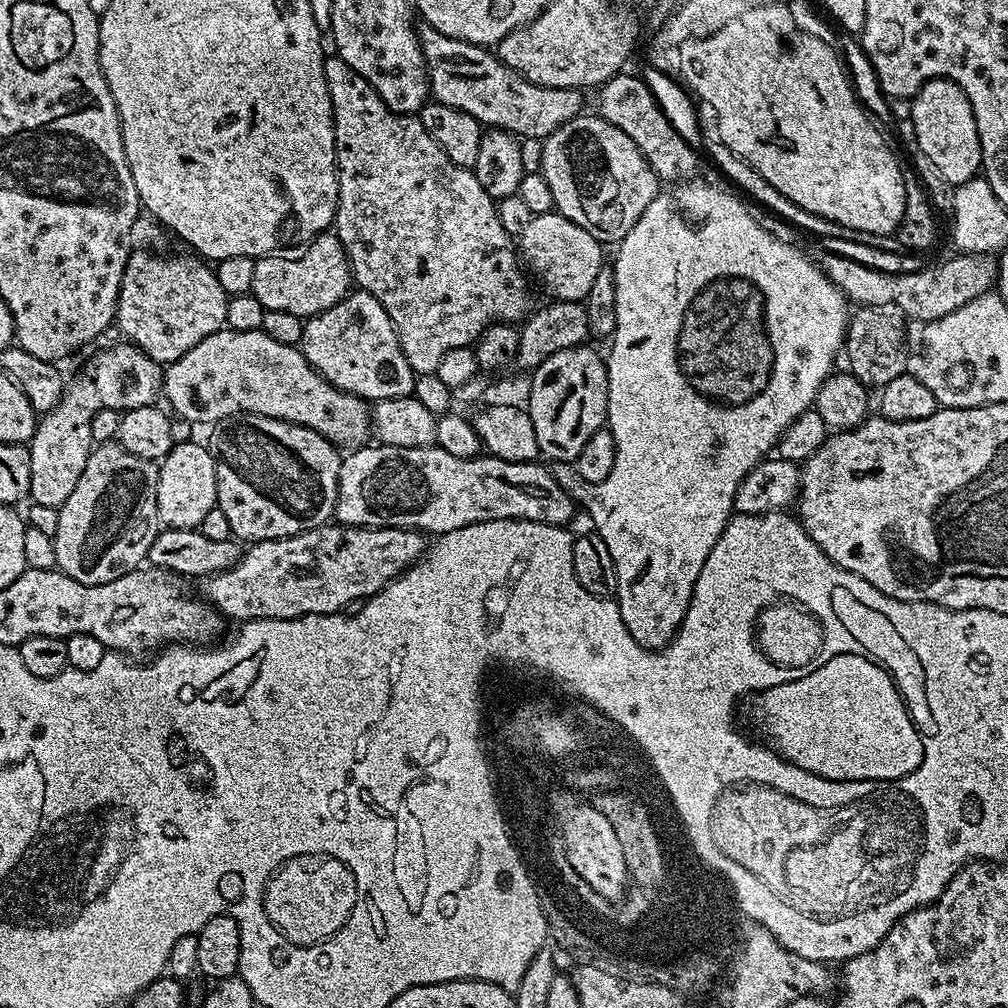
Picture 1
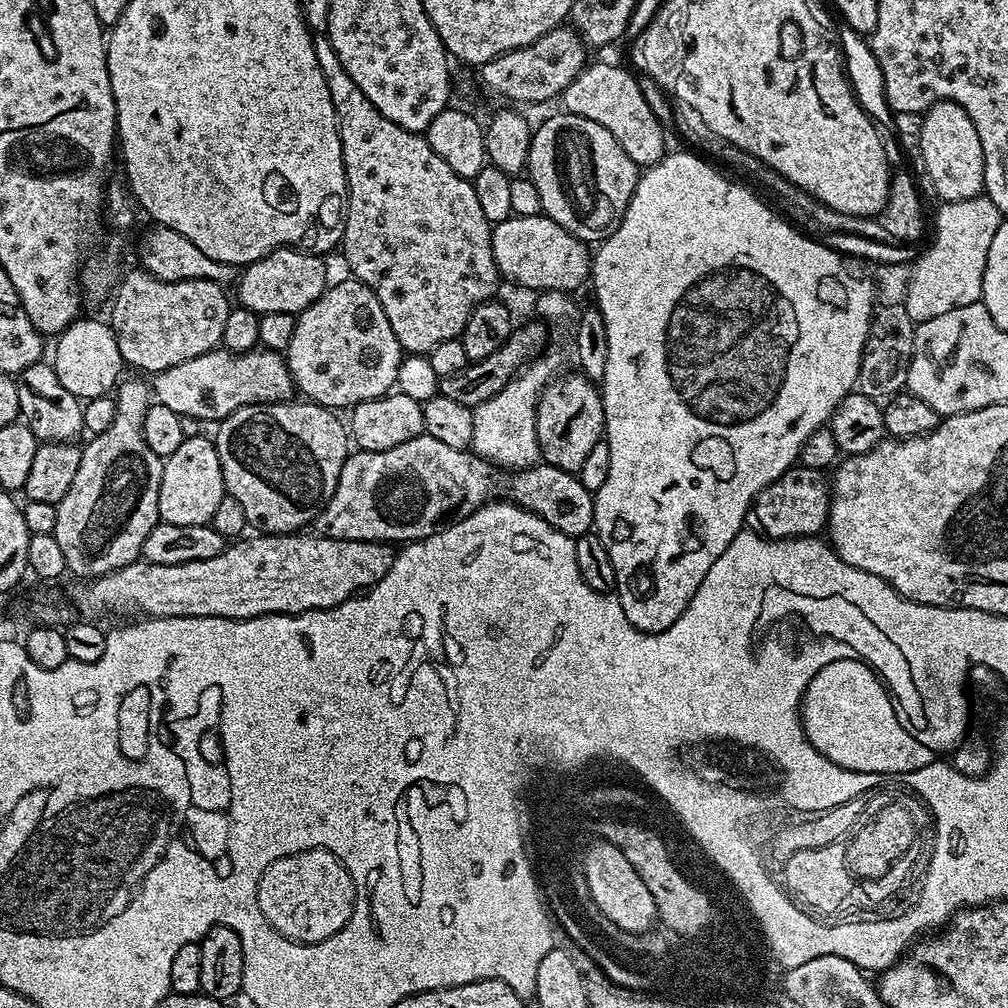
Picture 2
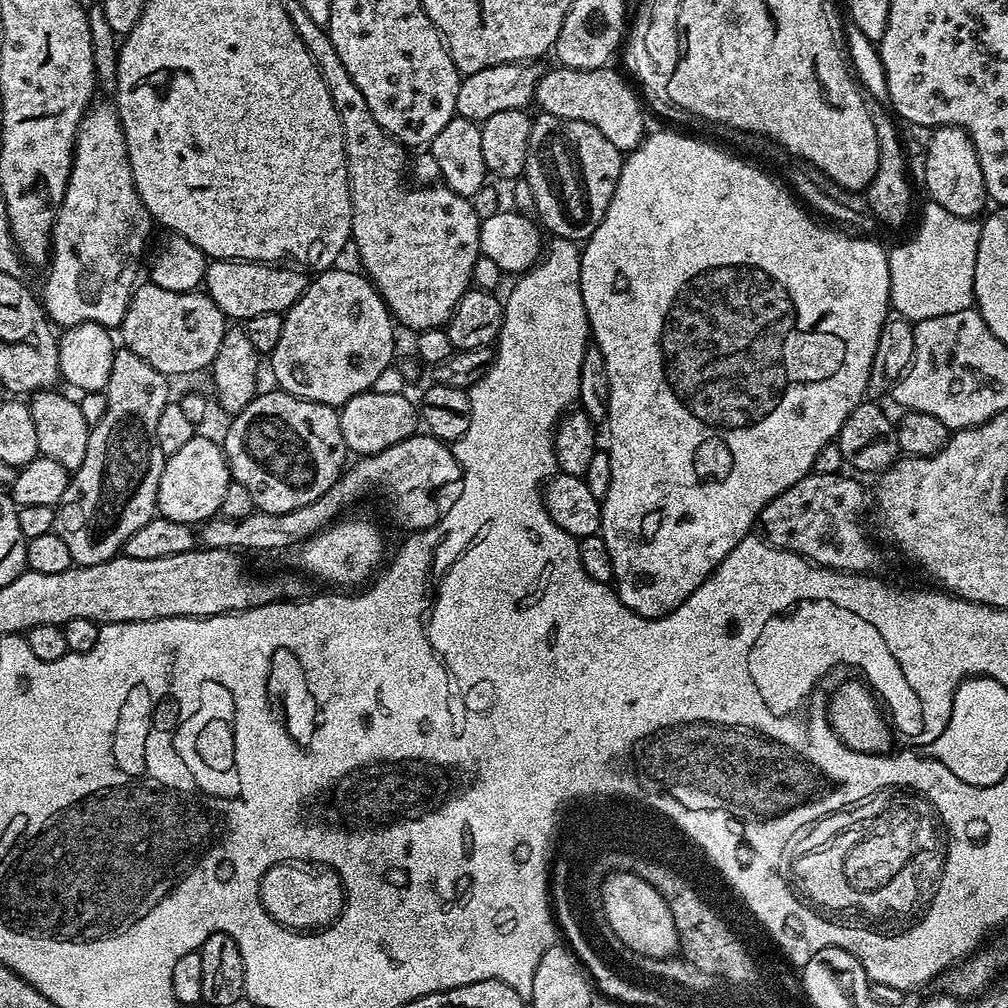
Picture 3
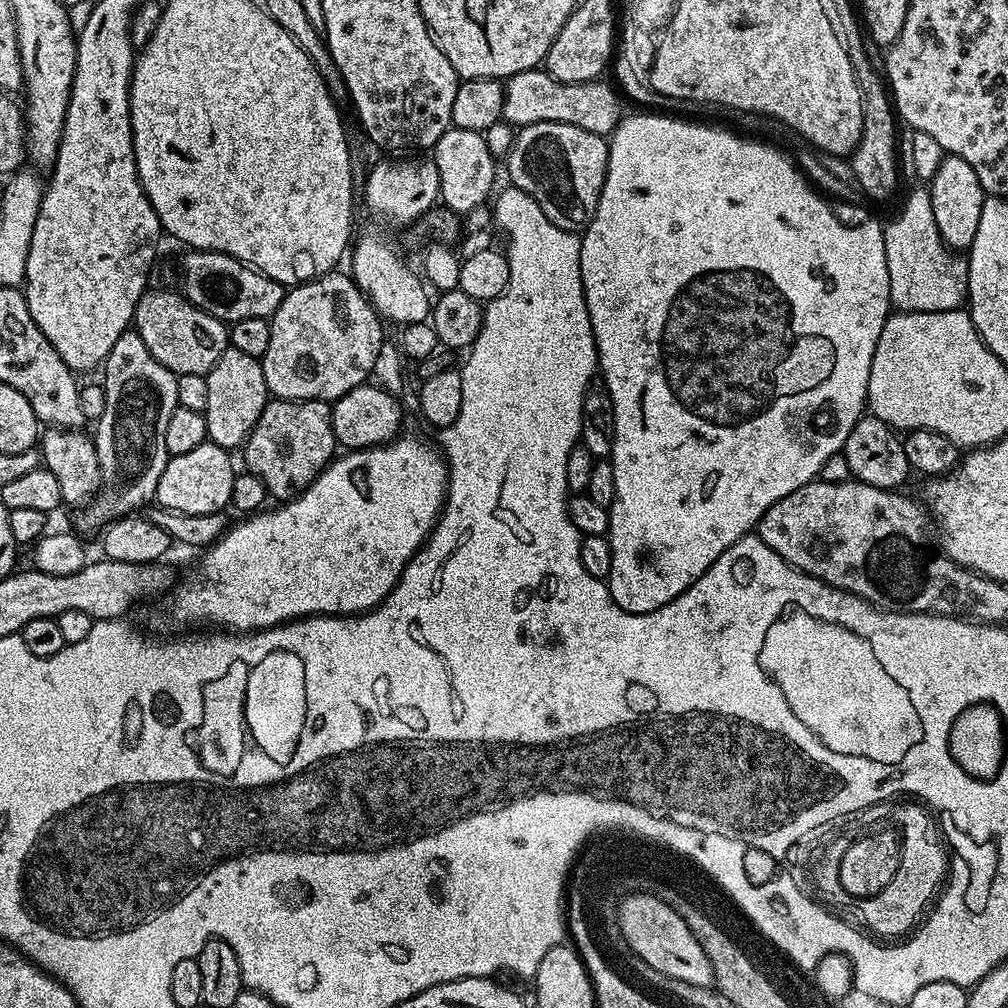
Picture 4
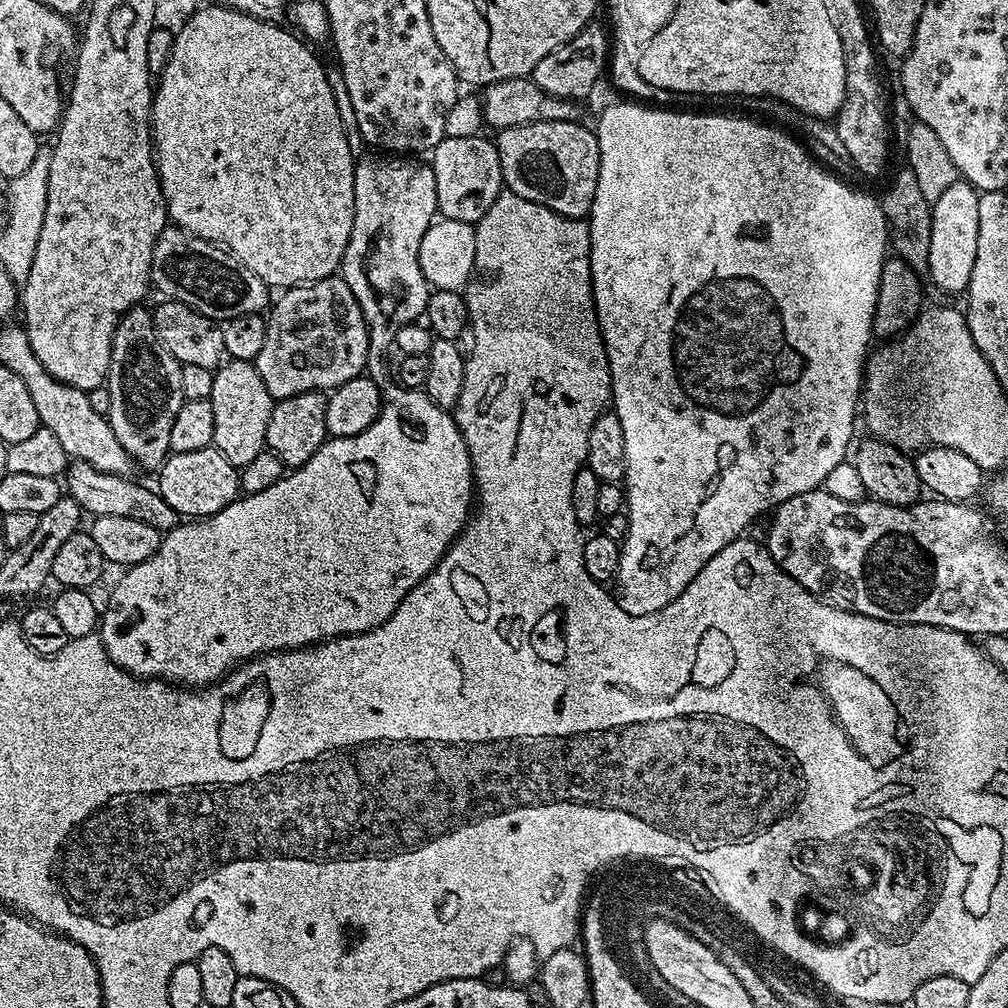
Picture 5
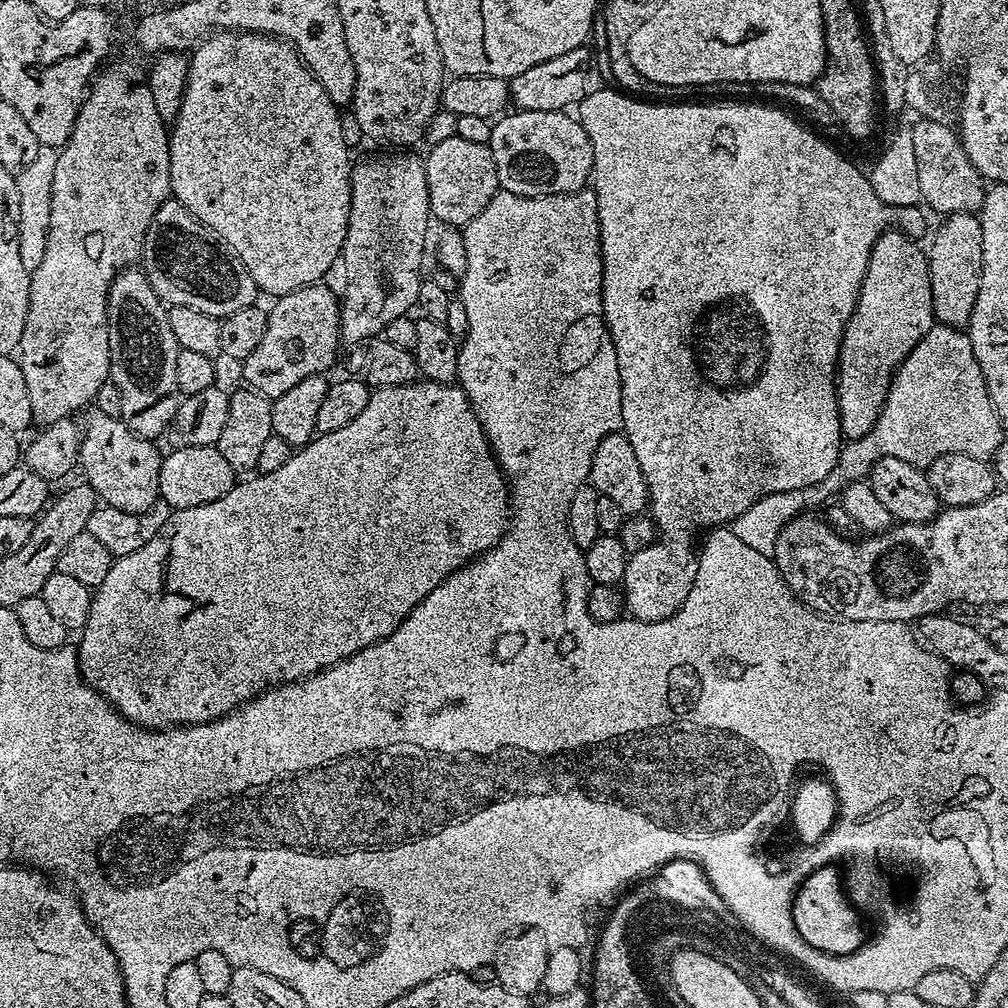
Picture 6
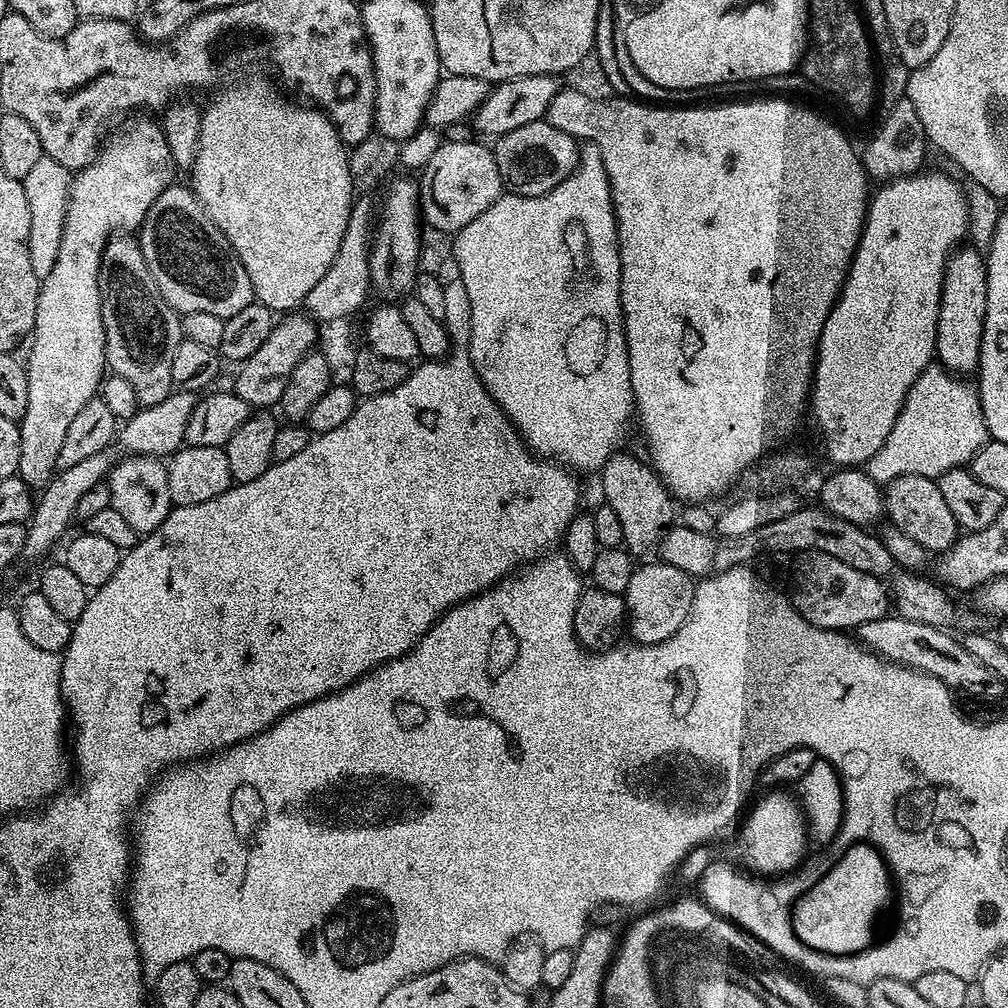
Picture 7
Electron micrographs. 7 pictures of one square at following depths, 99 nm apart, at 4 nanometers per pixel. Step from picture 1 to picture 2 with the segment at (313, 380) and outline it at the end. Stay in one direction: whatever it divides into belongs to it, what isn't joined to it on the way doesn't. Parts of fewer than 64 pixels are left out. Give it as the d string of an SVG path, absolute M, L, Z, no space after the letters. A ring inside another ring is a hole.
M257 346L251 352L239 354L213 350L190 358L190 362L170 366L170 370L151 377L150 392L155 403L170 406L179 416L219 422L234 414L234 410L251 404L279 404L291 400L294 385L287 359L281 353Z

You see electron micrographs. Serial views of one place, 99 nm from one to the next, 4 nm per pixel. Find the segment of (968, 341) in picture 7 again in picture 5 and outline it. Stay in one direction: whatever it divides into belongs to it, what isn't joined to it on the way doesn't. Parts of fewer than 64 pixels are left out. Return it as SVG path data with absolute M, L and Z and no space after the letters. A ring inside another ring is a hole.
M956 179L946 188L941 198L932 202L932 221L930 222L930 250L928 251L927 275L932 275L932 280L944 292L967 293L970 274L974 270L974 258L978 258L978 202L980 192L973 188L967 180Z

